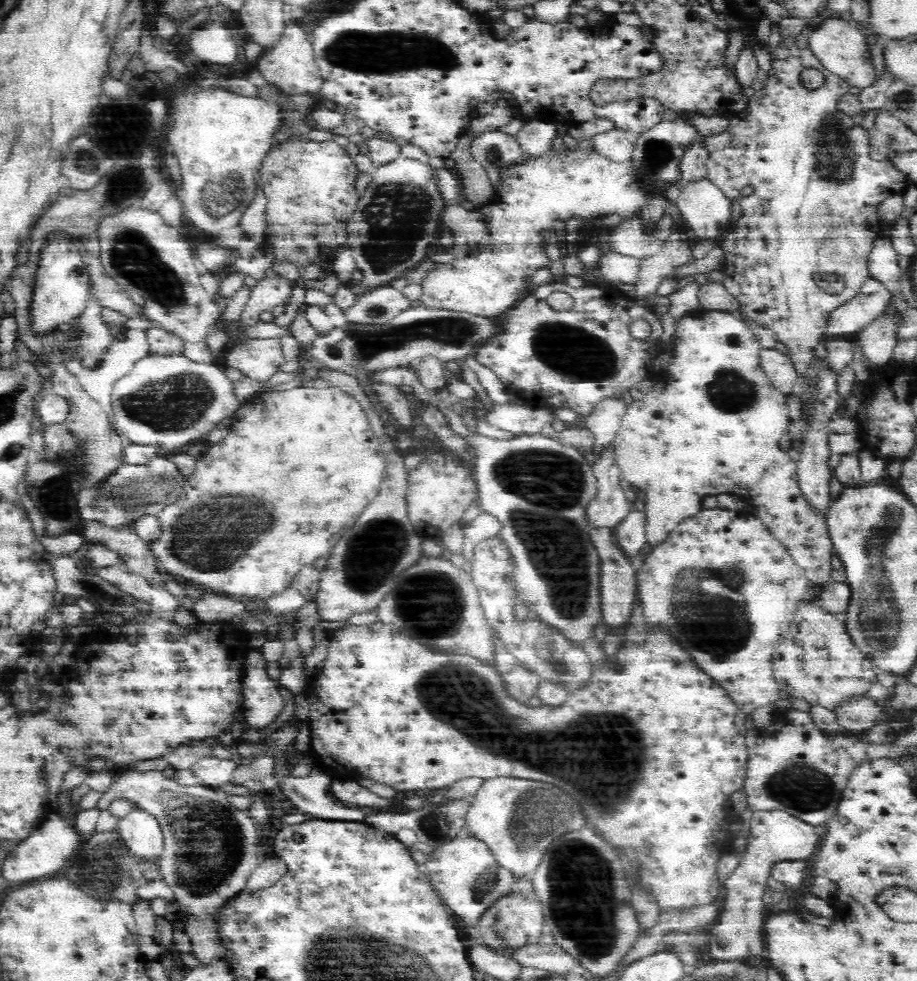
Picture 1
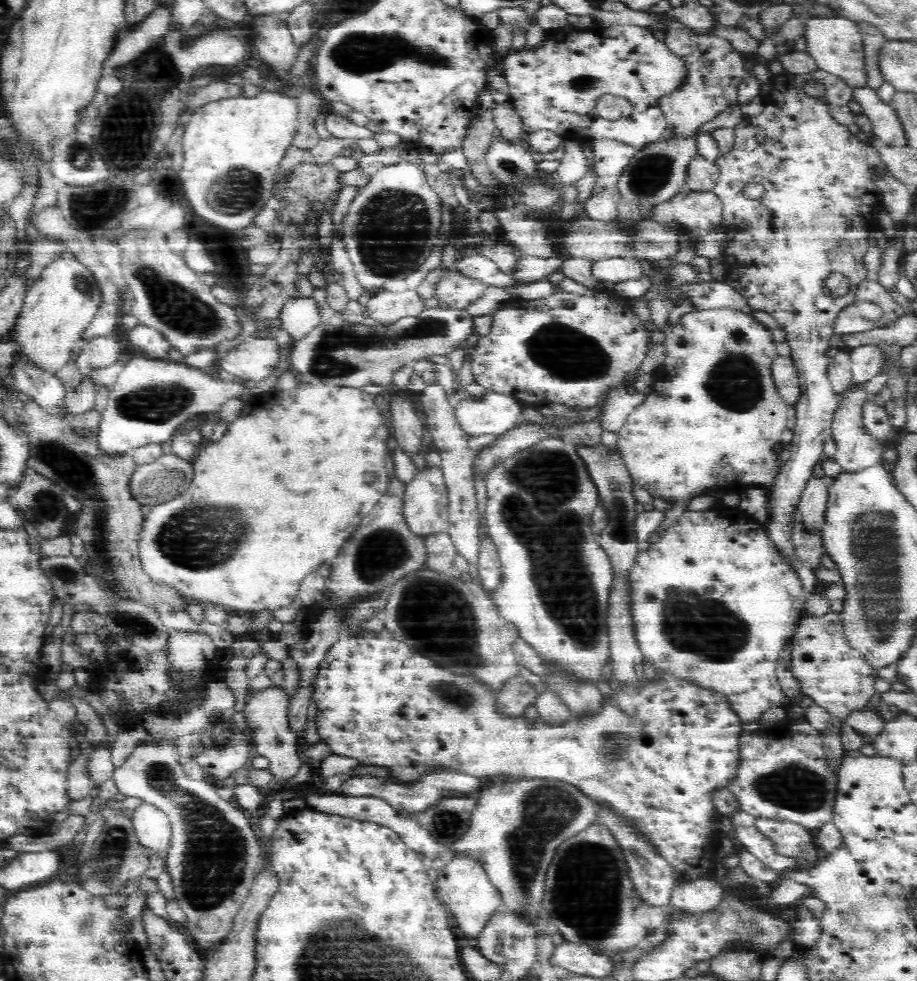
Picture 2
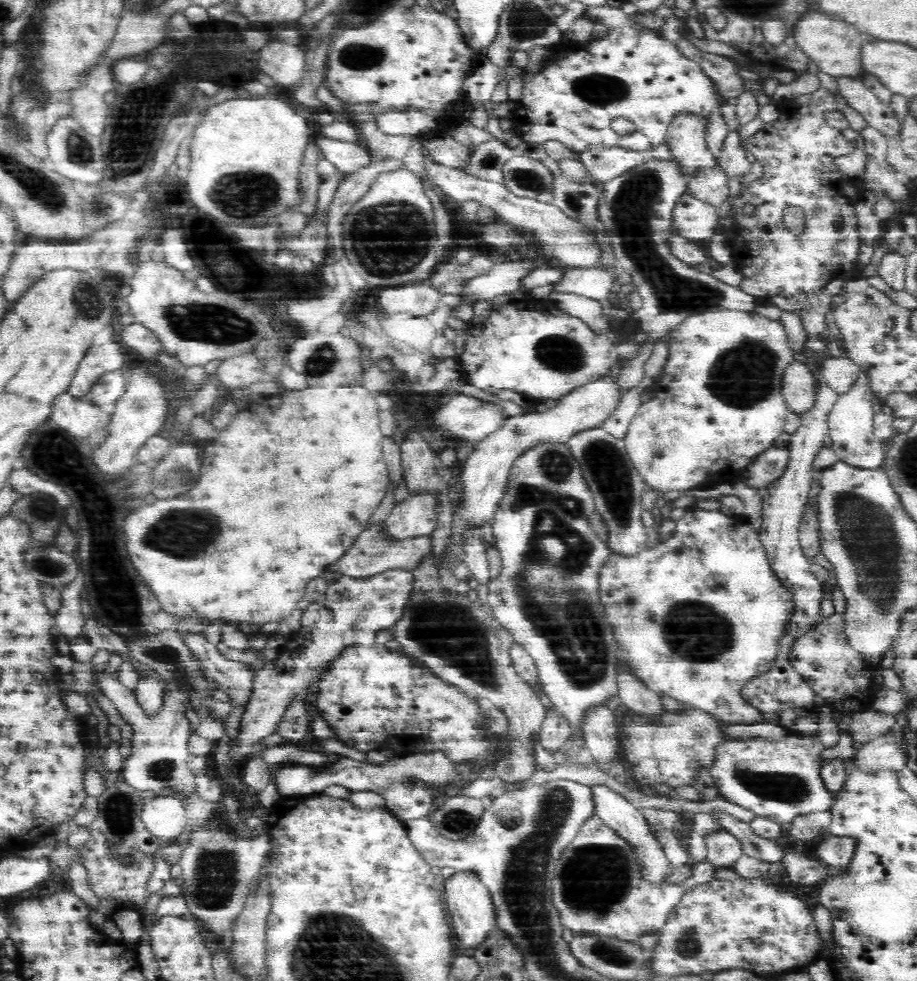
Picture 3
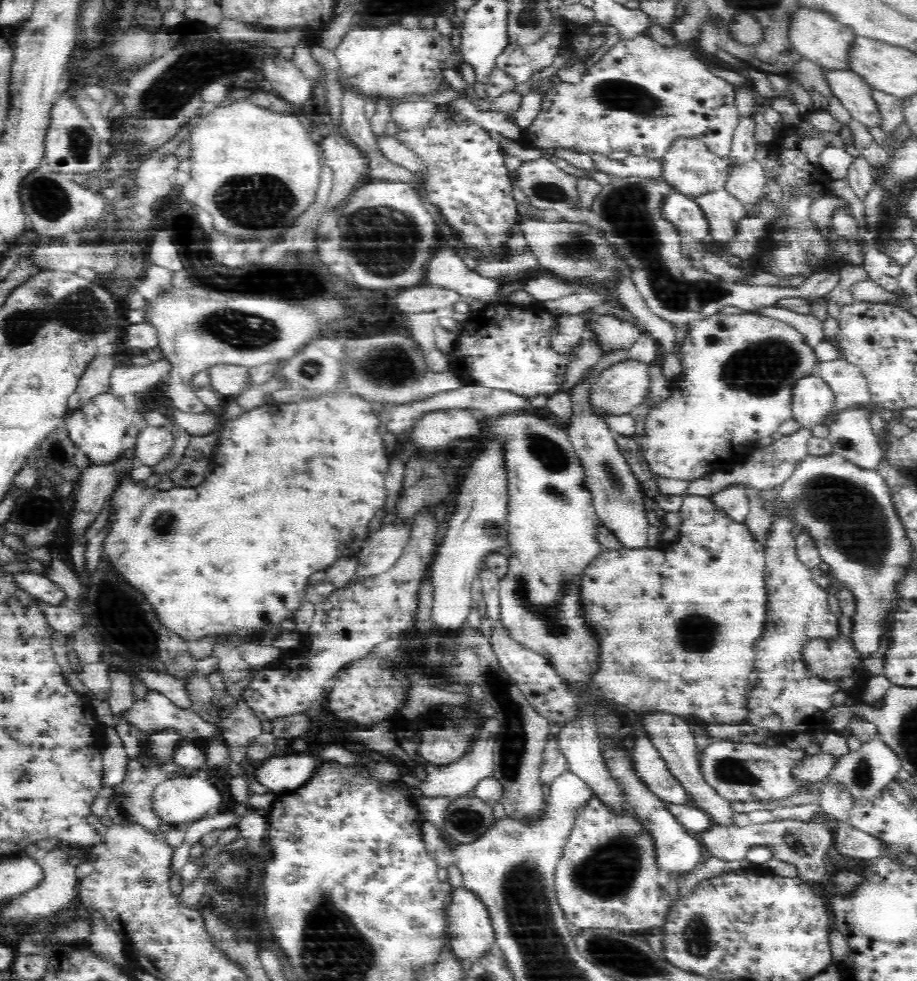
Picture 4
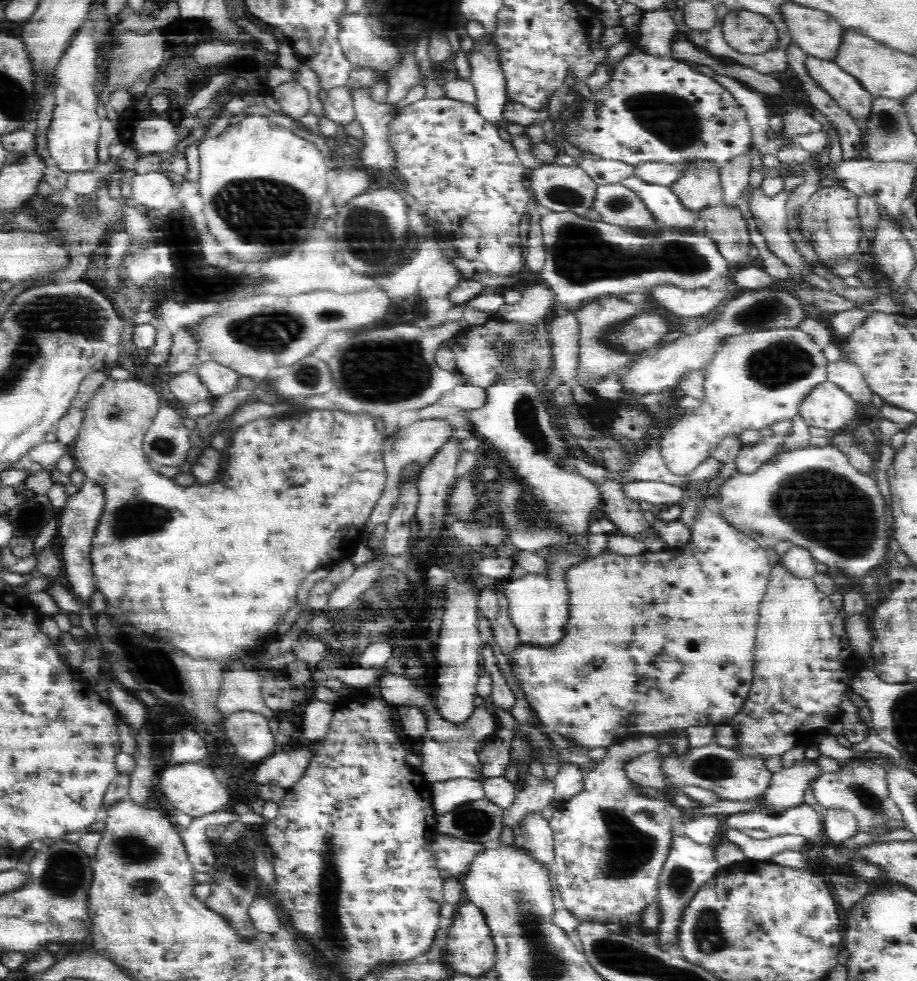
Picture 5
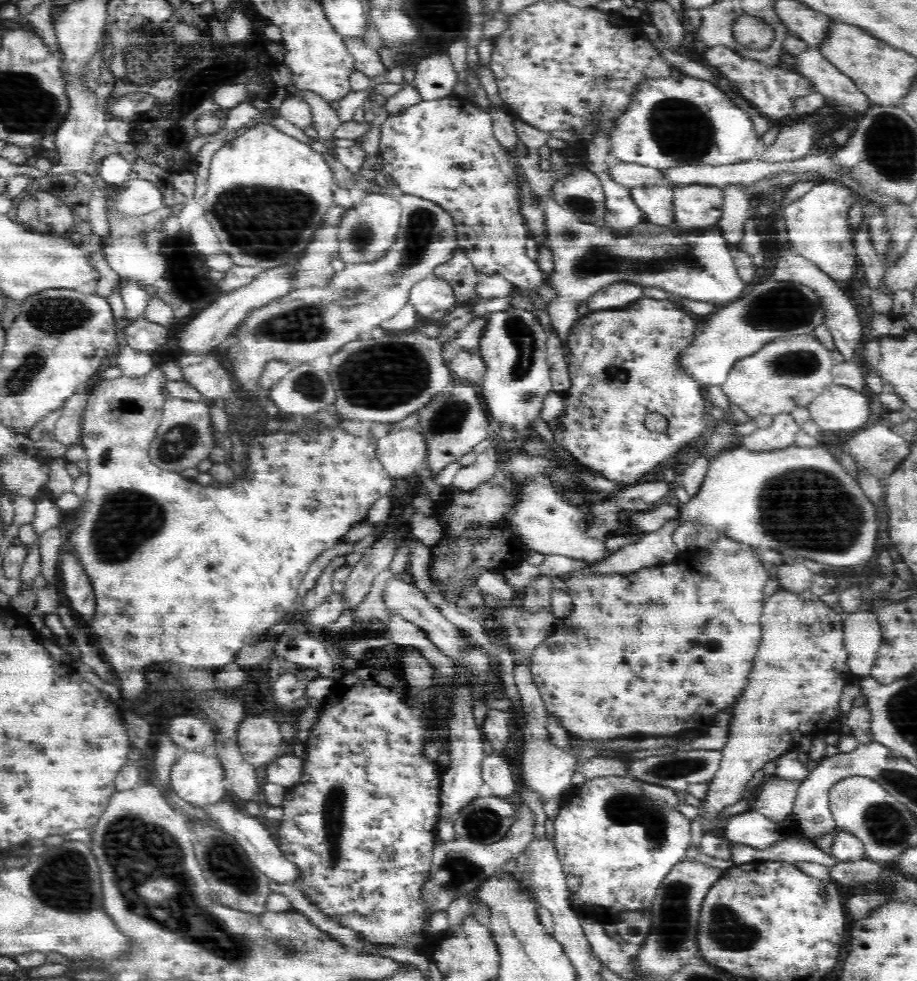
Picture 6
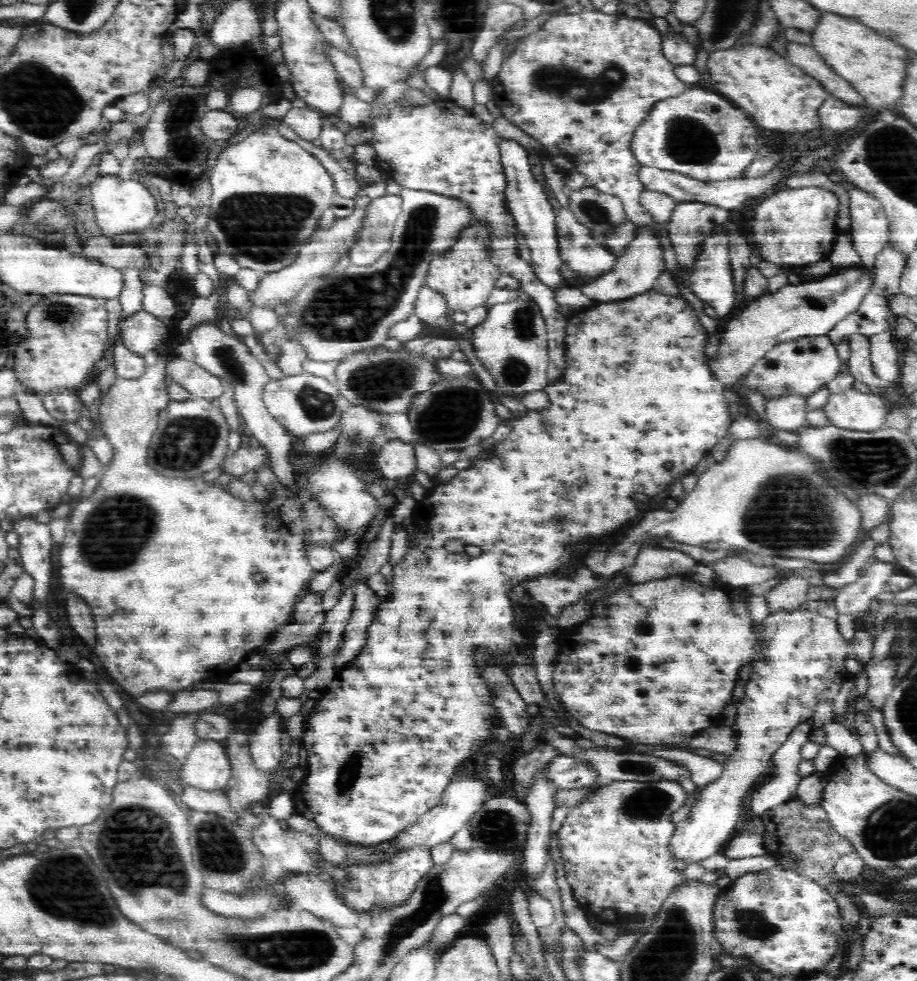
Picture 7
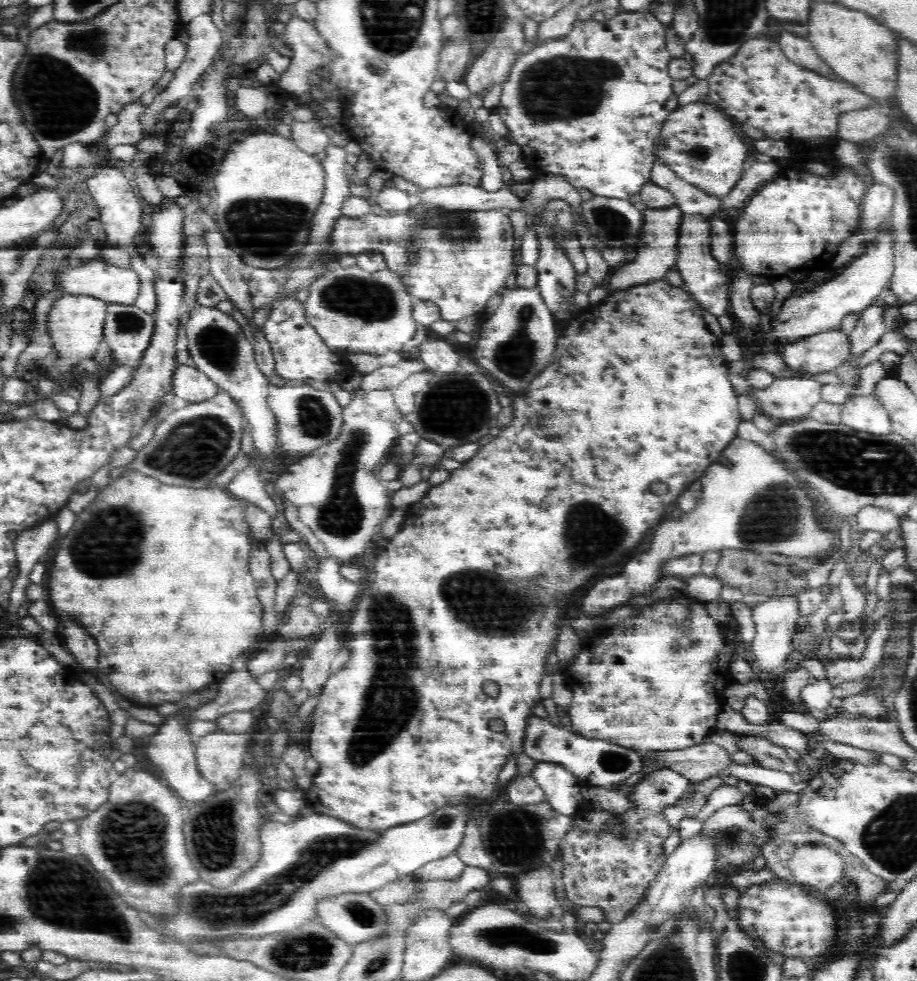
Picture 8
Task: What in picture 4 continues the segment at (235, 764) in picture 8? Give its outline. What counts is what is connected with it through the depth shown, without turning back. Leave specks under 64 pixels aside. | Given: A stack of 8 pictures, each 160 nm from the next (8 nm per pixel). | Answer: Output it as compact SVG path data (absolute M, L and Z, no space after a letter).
M171 776L155 786L152 792L151 805L158 821L169 826L187 826L206 817L212 806L220 804L220 793L207 779L198 776Z

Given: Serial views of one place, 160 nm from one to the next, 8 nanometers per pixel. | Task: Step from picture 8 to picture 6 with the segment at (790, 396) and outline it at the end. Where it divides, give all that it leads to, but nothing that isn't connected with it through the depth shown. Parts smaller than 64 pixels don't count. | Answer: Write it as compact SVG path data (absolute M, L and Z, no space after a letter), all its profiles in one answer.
M793 414L773 418L773 423L767 428L758 428L751 434L742 436L738 447L750 453L767 453L794 444L796 434L801 428Z

